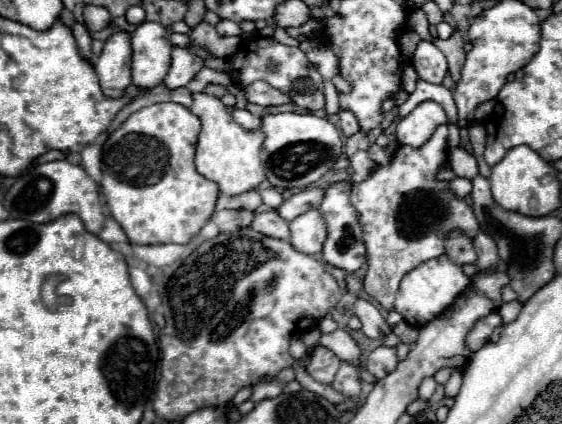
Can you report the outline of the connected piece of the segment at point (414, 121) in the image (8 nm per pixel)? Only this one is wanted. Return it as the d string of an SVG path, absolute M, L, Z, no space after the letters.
M435 102L419 104L409 116L401 118L397 124L397 142L401 146L419 148L423 146L439 124L445 124L447 116L443 108Z

